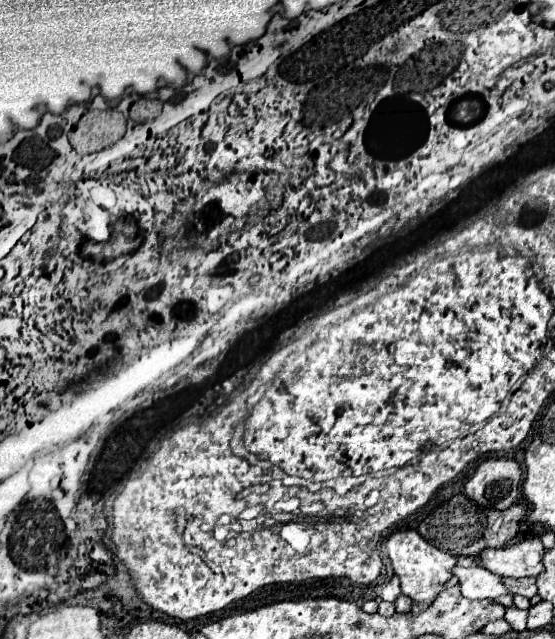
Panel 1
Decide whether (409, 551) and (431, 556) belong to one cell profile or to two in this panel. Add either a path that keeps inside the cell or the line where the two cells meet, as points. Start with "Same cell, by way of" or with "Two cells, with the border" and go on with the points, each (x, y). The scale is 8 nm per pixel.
Same cell, by way of (420, 554)

